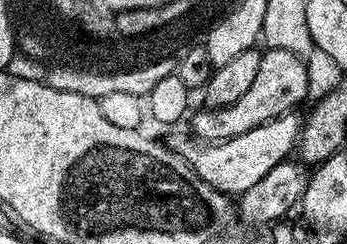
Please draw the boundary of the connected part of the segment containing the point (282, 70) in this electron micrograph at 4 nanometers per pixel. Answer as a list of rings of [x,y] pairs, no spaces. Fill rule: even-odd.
[[[266,48],[260,58],[260,71],[256,73],[256,79],[237,102],[232,102],[232,106],[227,108],[212,108],[198,113],[195,111],[189,117],[194,127],[193,135],[202,142],[227,140],[248,134],[248,130],[256,130],[256,126],[266,124],[277,116],[293,113],[294,107],[310,92],[310,72],[306,64],[305,59],[288,50]]]

